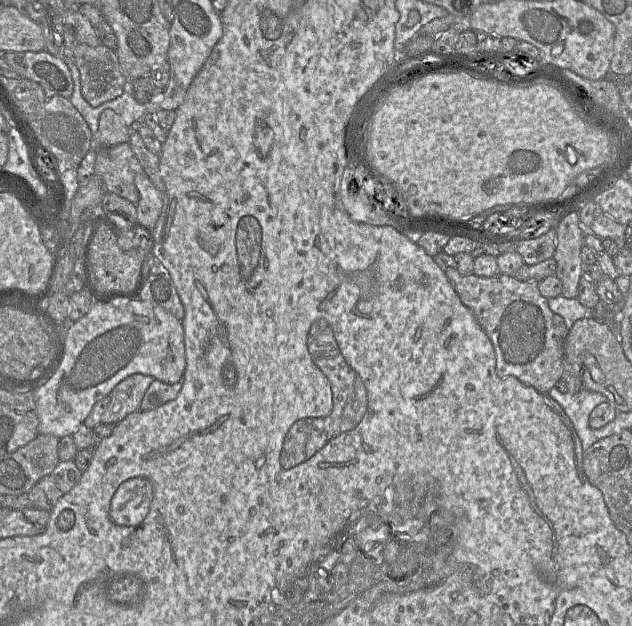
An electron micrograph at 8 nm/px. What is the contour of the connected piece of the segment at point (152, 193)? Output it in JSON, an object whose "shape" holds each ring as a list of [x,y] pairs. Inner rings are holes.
{"shape":[[[137,173],[134,184],[139,192],[137,224],[151,230],[163,207],[162,193],[156,189],[146,173]]]}

